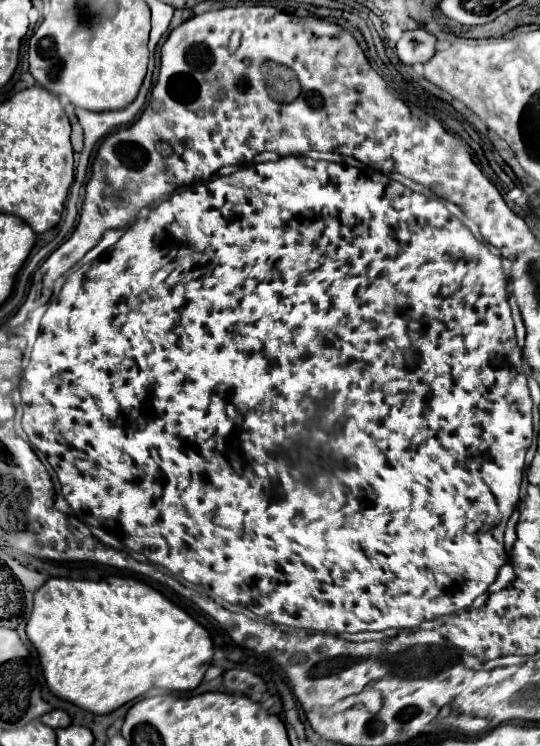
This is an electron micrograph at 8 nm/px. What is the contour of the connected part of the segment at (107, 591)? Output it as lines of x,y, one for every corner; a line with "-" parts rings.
117,575
99,581
51,577
35,593
33,613
27,623
27,637
39,651
49,691
59,699
101,715
119,709
153,687
173,691
195,689
213,657
213,641
203,625
147,583

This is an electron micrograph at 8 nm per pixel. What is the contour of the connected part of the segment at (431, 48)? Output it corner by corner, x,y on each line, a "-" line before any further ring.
425,29
405,31
403,37
397,41
397,55
407,65
427,63
435,55
435,43
437,39

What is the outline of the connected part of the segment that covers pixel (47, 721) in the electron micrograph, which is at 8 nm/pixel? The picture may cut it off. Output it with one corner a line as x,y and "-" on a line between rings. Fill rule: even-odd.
53,709
53,711
49,711
47,715
43,715
43,717
41,717
41,721
45,725
53,727
53,729
71,724
71,718
67,715
67,713
65,713
65,711
61,711
61,709

